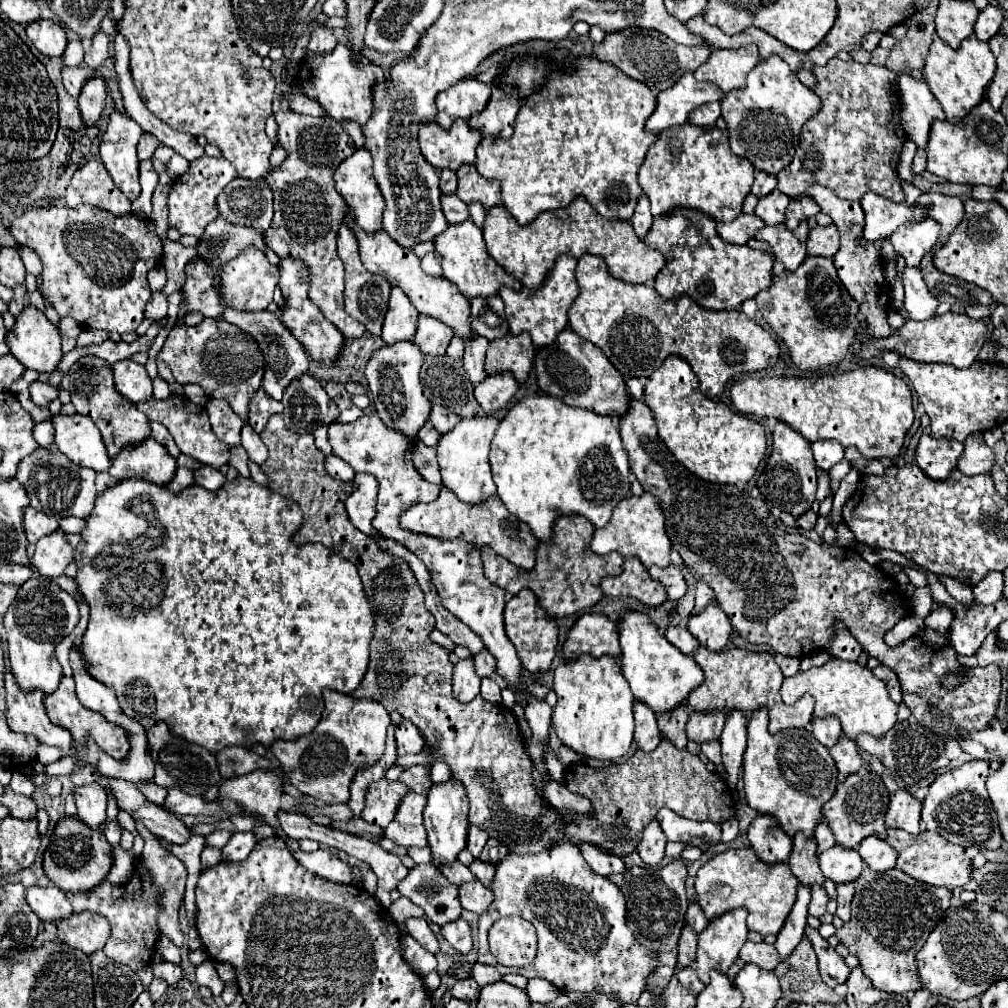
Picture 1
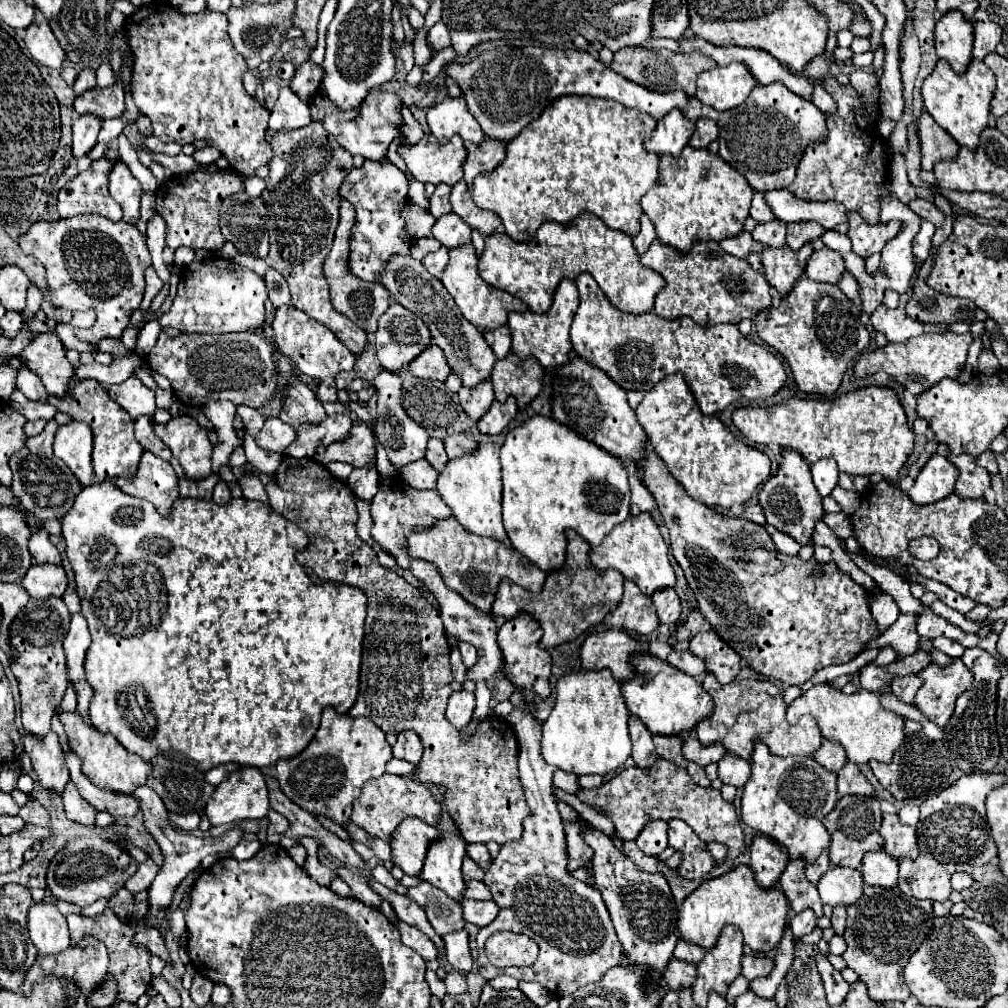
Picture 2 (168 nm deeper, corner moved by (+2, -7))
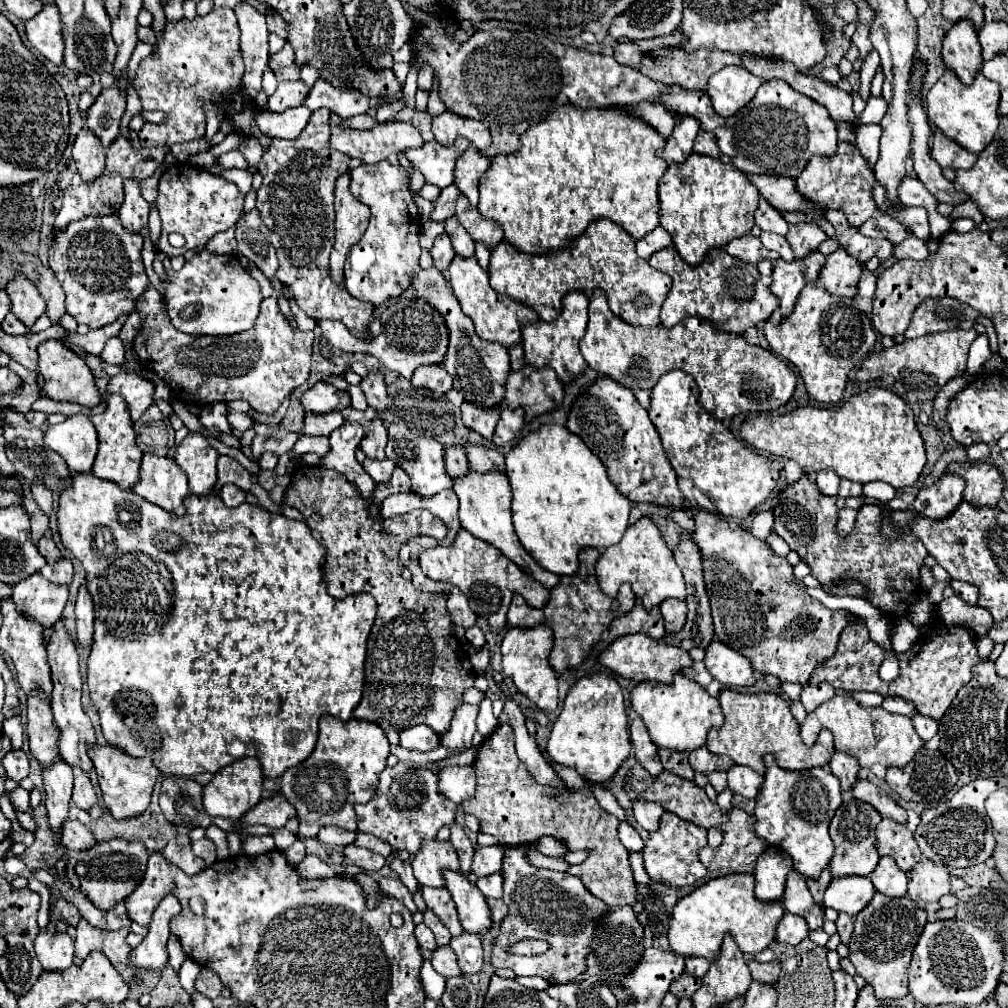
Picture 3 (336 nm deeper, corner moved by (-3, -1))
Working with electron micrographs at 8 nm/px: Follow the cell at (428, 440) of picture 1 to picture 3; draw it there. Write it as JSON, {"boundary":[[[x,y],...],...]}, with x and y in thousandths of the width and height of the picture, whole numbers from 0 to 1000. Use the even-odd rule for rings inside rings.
{"boundary":[[[442,442],[440,444],[440,464],[448,474],[460,472],[464,468],[464,456],[458,442]]]}

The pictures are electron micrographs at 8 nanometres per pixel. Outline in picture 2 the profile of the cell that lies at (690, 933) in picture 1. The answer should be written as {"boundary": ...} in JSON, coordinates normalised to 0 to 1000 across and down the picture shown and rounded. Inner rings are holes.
{"boundary":[[[668,952],[664,956],[664,960],[658,964],[658,972],[662,976],[664,982],[678,982],[678,980],[686,980],[688,974],[691,970],[691,960],[686,956],[678,956],[674,952]]]}

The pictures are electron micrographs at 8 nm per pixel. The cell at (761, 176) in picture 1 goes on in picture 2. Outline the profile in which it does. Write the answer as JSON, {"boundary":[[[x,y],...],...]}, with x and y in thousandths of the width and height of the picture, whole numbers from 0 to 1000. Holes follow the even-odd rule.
{"boundary":[[[749,190],[747,194],[747,202],[745,202],[745,216],[753,222],[753,220],[763,220],[763,218],[769,218],[767,210],[761,206],[761,200],[757,198],[757,192],[755,190]]]}

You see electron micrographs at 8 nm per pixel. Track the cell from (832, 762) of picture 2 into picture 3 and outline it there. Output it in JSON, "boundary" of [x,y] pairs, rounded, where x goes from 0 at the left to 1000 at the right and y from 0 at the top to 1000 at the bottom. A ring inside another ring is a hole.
{"boundary":[[[827,746],[821,760],[823,760],[825,768],[833,774],[835,784],[843,784],[843,780],[851,772],[851,764],[853,764],[853,758],[849,756],[849,752],[845,752],[837,746]]]}

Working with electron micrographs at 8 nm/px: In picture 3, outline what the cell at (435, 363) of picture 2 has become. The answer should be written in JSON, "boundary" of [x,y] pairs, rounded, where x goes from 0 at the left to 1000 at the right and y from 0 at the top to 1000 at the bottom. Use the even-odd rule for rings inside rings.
{"boundary":[[[438,359],[433,363],[415,363],[409,371],[409,381],[427,385],[435,391],[442,391],[448,385],[448,373],[440,367]]]}

